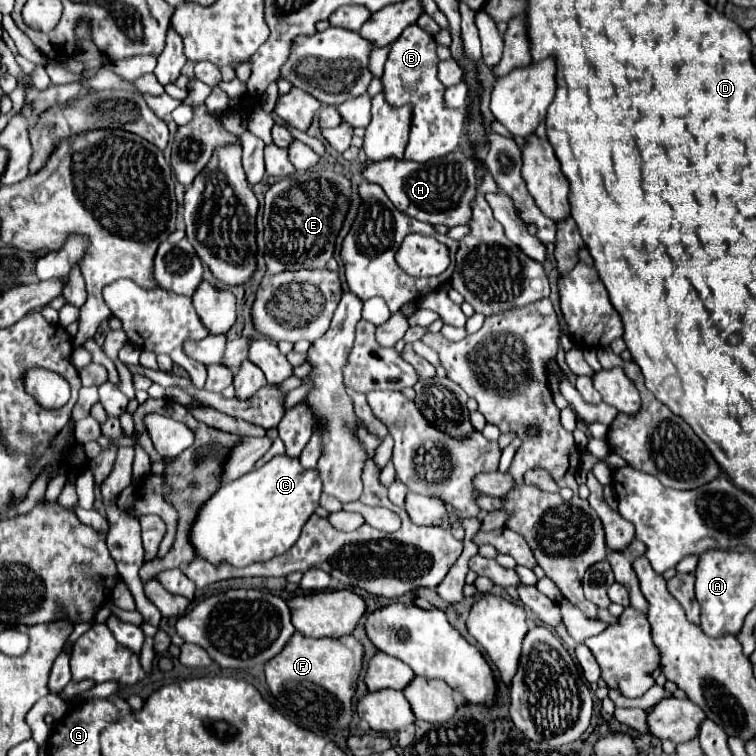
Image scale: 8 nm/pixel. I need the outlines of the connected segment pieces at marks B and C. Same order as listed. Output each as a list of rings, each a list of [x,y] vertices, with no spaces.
[[[417,24],[405,28],[405,32],[399,36],[399,40],[391,46],[389,58],[385,62],[385,74],[383,74],[383,92],[389,102],[413,102],[413,122],[411,122],[411,134],[409,144],[405,148],[405,158],[415,162],[433,160],[437,156],[445,156],[453,150],[457,150],[465,114],[457,108],[445,106],[445,86],[437,78],[437,54],[435,54],[435,40],[431,34],[423,32]]]
[[[285,454],[275,456],[265,466],[223,484],[219,492],[205,502],[191,536],[197,556],[211,564],[225,560],[239,568],[279,556],[297,542],[303,524],[317,510],[321,494],[323,484],[317,468],[305,470],[299,458]]]

